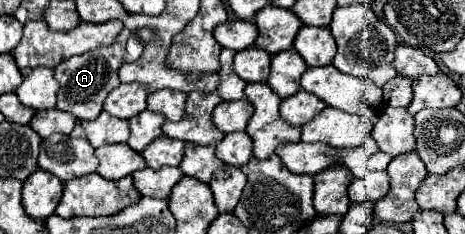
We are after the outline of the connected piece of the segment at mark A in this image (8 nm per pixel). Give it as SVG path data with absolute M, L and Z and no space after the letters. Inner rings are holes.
M124 28L120 32L120 38L116 38L116 42L112 46L92 50L92 52L82 54L82 56L72 56L72 58L60 62L54 68L56 80L60 82L60 90L58 90L58 108L60 110L70 112L78 120L94 120L94 118L98 118L98 114L102 112L102 104L106 100L106 94L110 94L120 84L118 70L120 70L126 40L128 40L130 34L132 32L128 28Z

